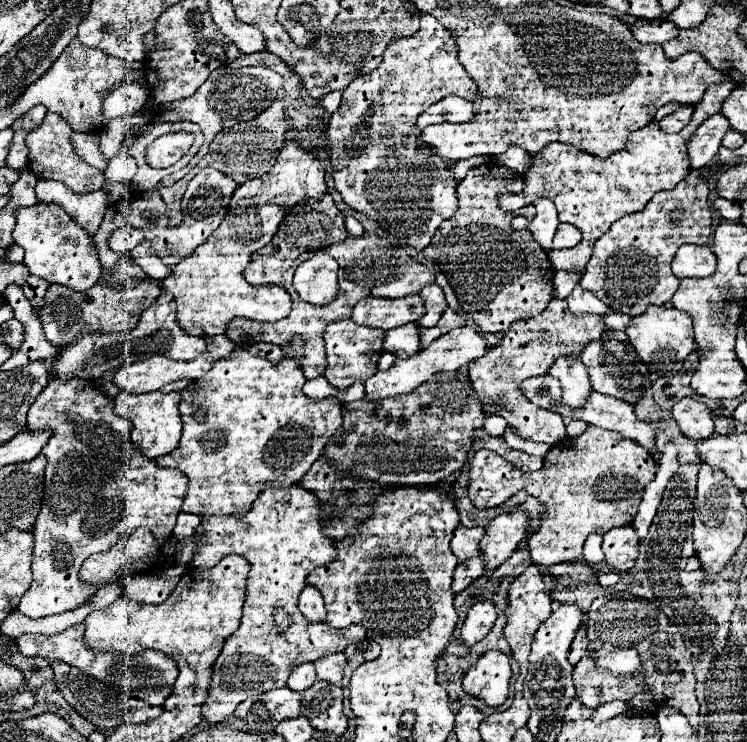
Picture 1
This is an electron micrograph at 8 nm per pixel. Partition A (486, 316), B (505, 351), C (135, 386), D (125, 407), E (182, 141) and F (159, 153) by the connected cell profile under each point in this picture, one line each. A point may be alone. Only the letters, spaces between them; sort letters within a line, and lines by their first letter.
A
B
C
D
E F

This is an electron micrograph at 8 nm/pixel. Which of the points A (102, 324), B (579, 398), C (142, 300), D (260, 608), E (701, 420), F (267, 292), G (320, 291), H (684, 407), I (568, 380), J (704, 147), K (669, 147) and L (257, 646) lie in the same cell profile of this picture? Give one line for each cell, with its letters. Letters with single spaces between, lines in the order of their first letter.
A C
B I
D L
E H
F
G
J
K

